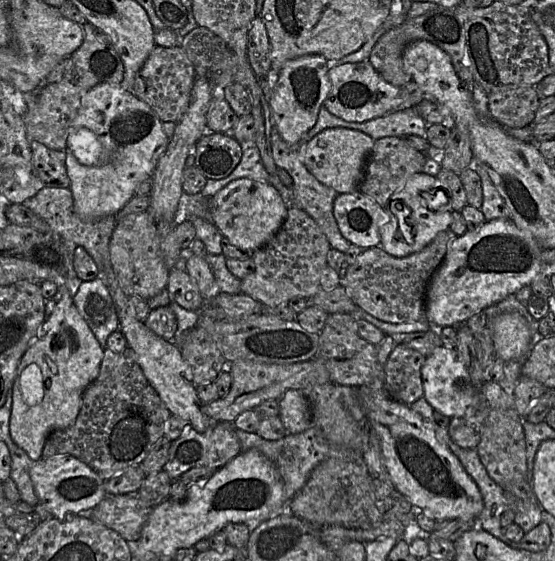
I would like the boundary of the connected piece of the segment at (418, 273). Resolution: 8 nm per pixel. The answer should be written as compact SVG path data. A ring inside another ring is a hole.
M450 229L441 231L422 250L403 258L393 257L381 247L363 250L356 262L347 267L341 286L345 288L347 295L357 308L362 309L380 321L391 324L408 324L422 320L424 319L425 298L429 281L443 262L449 245L457 237Z

